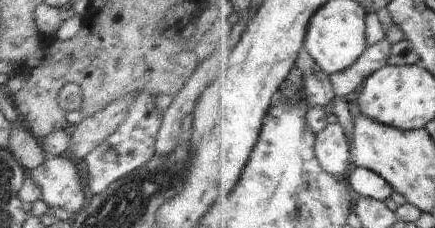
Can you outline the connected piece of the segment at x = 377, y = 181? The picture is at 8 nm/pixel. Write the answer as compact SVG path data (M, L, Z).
M354 166L350 172L352 187L356 194L387 201L396 189L379 172L371 168Z

